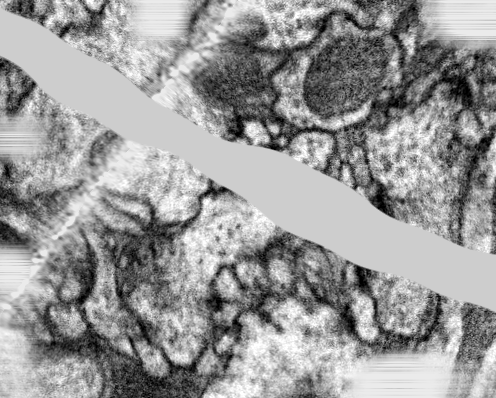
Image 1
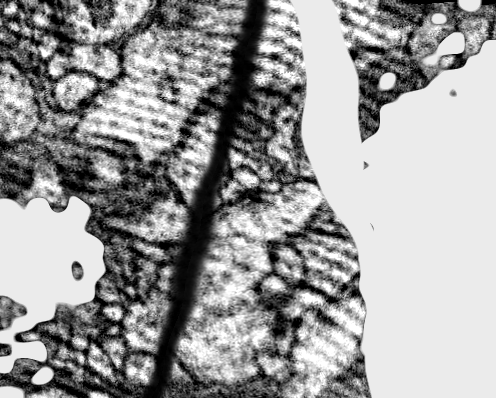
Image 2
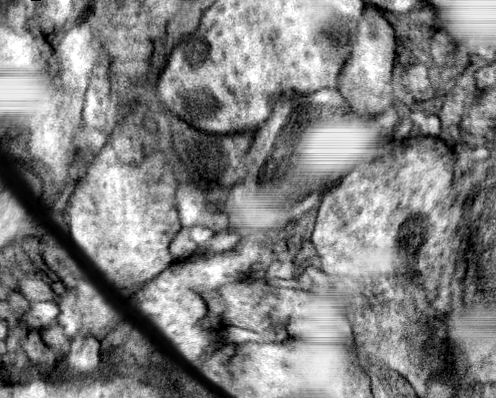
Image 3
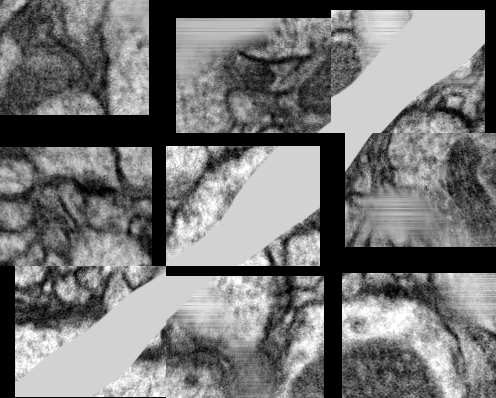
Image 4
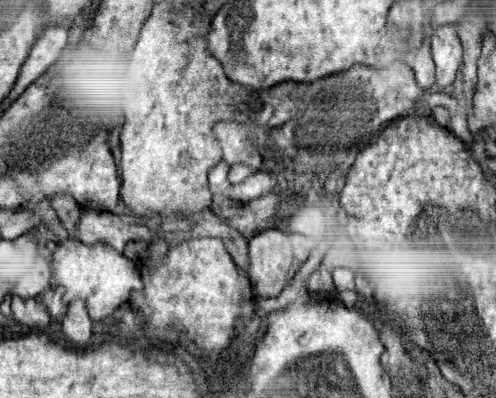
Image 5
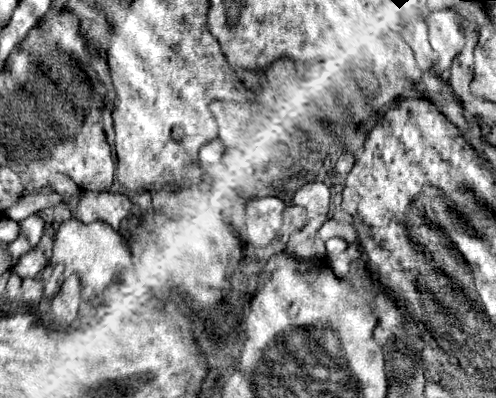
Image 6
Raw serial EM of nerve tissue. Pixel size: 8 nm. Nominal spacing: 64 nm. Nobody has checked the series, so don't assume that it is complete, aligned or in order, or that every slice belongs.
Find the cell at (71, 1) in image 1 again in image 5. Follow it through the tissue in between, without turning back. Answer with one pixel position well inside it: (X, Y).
(48, 48)

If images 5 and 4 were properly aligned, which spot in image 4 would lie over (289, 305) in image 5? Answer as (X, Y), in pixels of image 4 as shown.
(346, 293)

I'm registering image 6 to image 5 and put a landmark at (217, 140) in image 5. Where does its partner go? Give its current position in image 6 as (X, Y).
(212, 118)

